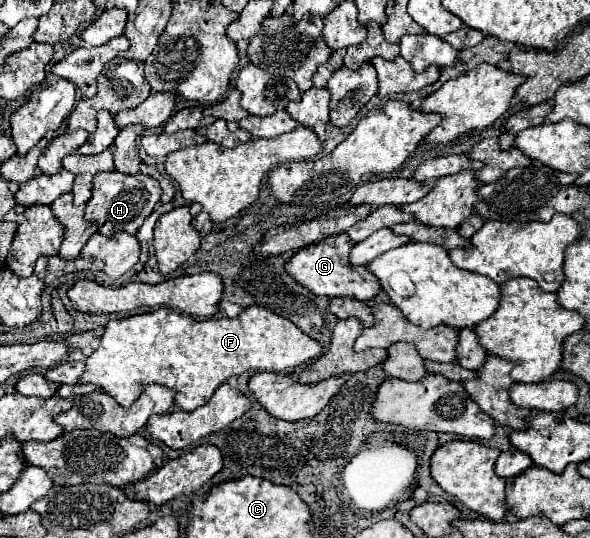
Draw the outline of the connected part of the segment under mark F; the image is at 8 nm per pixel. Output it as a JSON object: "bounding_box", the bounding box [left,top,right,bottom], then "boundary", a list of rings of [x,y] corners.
{"bounding_box":[79,306,323,410],"boundary":[[[249,306],[243,310],[243,318],[209,318],[193,320],[171,308],[159,308],[155,312],[143,312],[129,318],[109,320],[99,346],[85,360],[85,372],[79,378],[81,384],[95,384],[107,392],[117,404],[131,406],[143,390],[143,384],[163,384],[175,392],[175,406],[181,410],[195,410],[213,396],[215,388],[221,386],[229,376],[239,376],[243,372],[283,372],[291,366],[299,366],[323,352],[321,344],[303,334],[293,322],[273,314],[261,306]]]}

